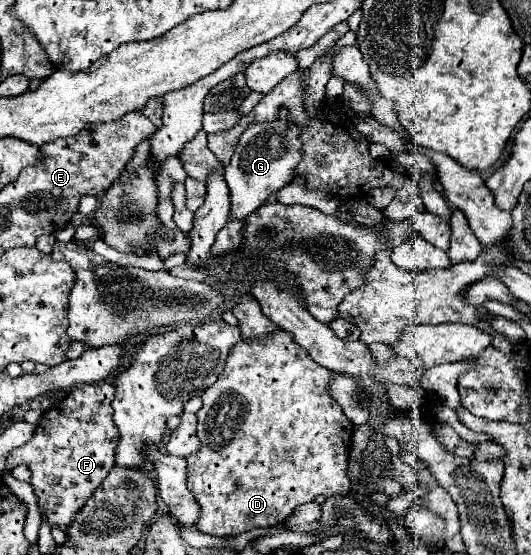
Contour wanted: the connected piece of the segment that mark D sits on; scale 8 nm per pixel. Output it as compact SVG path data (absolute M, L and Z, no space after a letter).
M278 330L276 334L268 334L264 338L252 340L252 342L238 342L230 356L226 358L224 364L224 372L220 374L218 382L214 382L204 394L204 406L200 408L198 416L198 438L202 440L202 448L188 456L188 490L194 494L196 502L200 504L200 518L198 518L198 530L210 536L222 536L222 538L232 538L238 536L242 532L254 530L254 528L270 528L270 526L278 526L282 524L286 518L292 516L292 512L308 502L314 502L316 496L324 494L324 496L334 496L334 494L350 494L350 478L346 474L348 468L348 450L352 444L352 434L354 434L354 424L350 424L350 420L346 420L344 412L338 408L338 404L328 396L326 388L328 388L328 380L330 380L330 370L322 368L320 364L316 364L308 352L304 348L298 348L298 344L294 344L294 340L290 340L290 336L286 336L286 332Z

